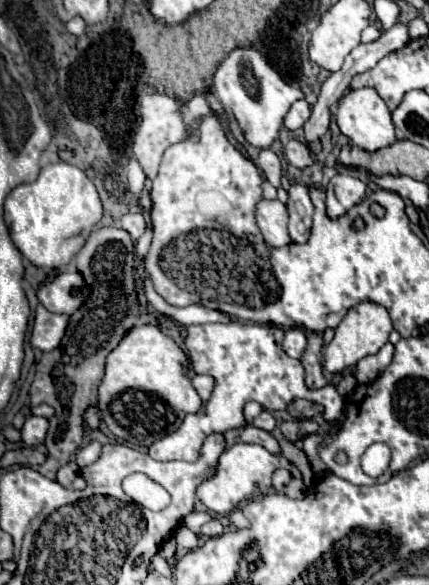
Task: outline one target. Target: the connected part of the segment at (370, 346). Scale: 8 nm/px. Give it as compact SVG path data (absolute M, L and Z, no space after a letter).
M364 301L364 303L354 305L346 313L342 323L336 327L334 339L330 341L330 345L324 351L324 367L330 373L340 373L340 371L348 369L350 365L356 365L358 359L378 353L378 349L388 343L390 331L392 331L392 321L390 321L388 311L382 305L378 305L374 301Z

